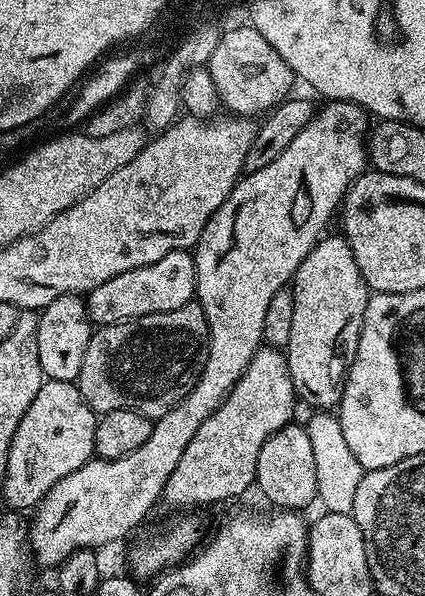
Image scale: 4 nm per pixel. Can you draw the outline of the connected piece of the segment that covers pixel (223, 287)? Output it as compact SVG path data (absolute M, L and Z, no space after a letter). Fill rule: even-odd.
M328 100L326 102L327 105L324 109L320 108L318 112L316 112L315 116L312 118L310 123L305 127L301 127L301 131L297 131L297 136L293 138L293 143L289 143L289 147L285 147L285 151L281 151L281 155L277 155L277 159L273 159L273 163L269 163L269 167L261 167L261 171L253 171L252 173L248 173L246 175L240 176L239 180L235 182L235 186L231 188L231 194L227 196L225 199L225 203L221 203L221 207L217 207L217 211L213 214L209 220L205 223L205 231L201 231L201 235L199 236L199 242L197 242L193 247L193 256L195 258L195 295L198 300L199 306L205 311L205 315L207 316L207 322L209 323L209 335L211 336L211 346L209 347L209 351L207 352L207 361L203 364L203 369L199 372L199 380L196 381L195 386L191 388L190 392L186 394L182 398L182 400L178 401L171 410L169 410L165 416L158 418L151 426L151 434L149 435L149 439L145 439L145 443L141 443L141 447L137 447L137 451L129 451L129 455L121 455L121 459L109 459L108 461L102 459L92 459L90 461L86 461L84 465L81 467L77 467L77 471L73 471L73 475L65 475L65 479L61 479L52 489L50 489L43 498L42 501L39 502L37 508L34 510L33 516L35 518L29 521L29 549L35 552L35 557L37 560L40 561L43 565L52 565L52 567L58 567L63 564L64 561L67 560L69 555L73 555L74 553L78 553L80 551L95 551L98 550L98 545L107 545L110 541L119 541L122 539L126 533L134 534L136 530L135 528L138 527L139 524L142 523L143 520L147 517L147 512L150 511L151 508L154 507L155 504L160 504L161 498L163 496L163 488L165 487L165 483L169 483L169 475L173 475L173 467L177 467L177 459L181 459L181 455L185 451L185 447L189 447L189 439L193 439L193 435L197 435L197 427L201 427L201 423L205 419L209 419L209 415L213 415L213 411L218 407L219 404L223 402L223 400L228 397L231 393L231 389L238 381L241 379L241 375L245 371L245 367L249 367L249 363L253 359L253 355L256 353L258 349L264 344L263 340L263 328L265 327L265 311L269 308L269 299L273 299L273 295L277 295L277 291L279 289L284 288L294 278L295 272L297 271L297 267L303 260L305 259L305 255L309 255L309 251L311 248L314 247L319 242L320 237L324 236L325 230L323 229L327 225L327 220L330 219L331 216L336 216L337 210L342 206L343 197L347 193L347 189L349 186L357 180L357 178L365 172L369 165L369 158L367 156L367 138L369 136L369 124L367 125L367 120L369 120L369 114L366 109L363 108L361 105L355 105L351 101L333 101Z

